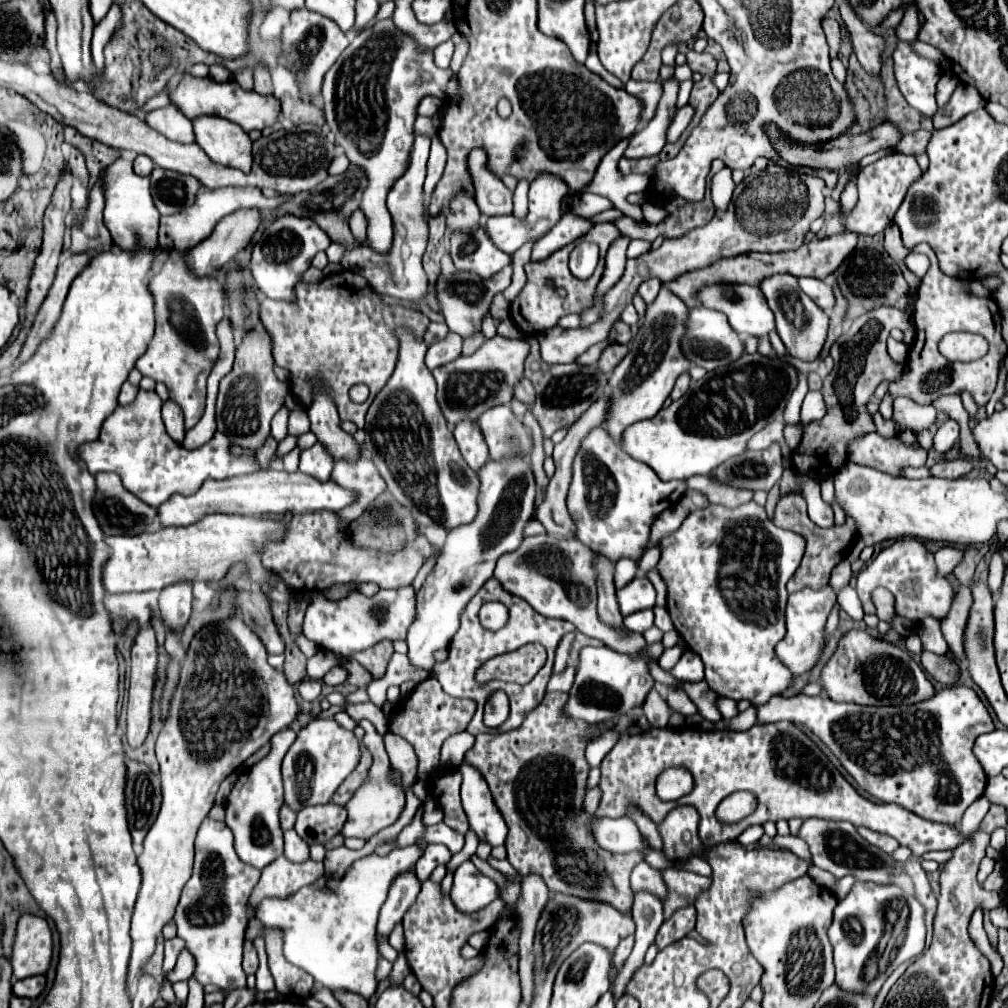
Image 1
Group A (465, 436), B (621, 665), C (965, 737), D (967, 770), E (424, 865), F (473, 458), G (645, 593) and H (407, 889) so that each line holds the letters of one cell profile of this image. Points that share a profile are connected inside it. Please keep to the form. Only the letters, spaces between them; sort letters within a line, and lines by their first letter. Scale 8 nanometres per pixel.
A F
B
C D
E
G
H

